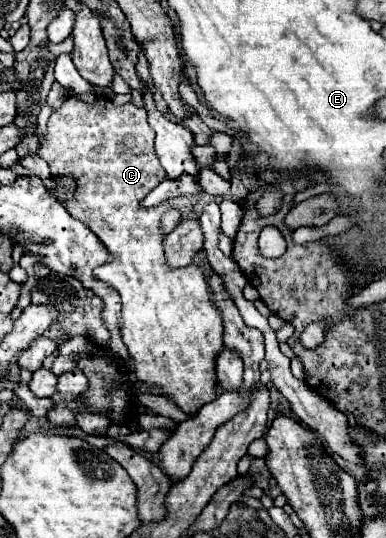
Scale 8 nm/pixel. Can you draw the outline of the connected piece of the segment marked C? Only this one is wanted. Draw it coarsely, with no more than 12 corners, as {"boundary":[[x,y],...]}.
{"boundary":[[71,94],[37,154],[105,244],[135,376],[187,414],[217,394],[221,312],[171,268],[147,112]]}

